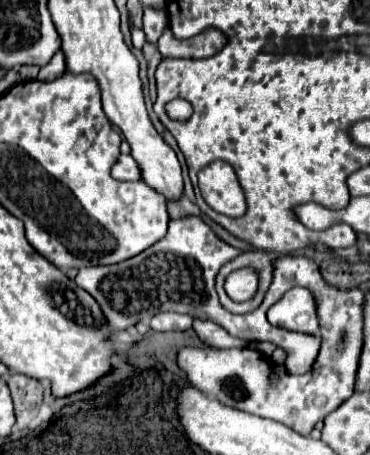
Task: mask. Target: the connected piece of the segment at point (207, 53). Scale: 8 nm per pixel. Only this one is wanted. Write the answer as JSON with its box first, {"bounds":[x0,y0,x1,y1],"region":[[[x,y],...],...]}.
{"bounds":[157,25,227,59],"region":[[[169,25],[165,27],[163,35],[157,41],[157,47],[161,55],[165,57],[181,57],[181,59],[199,59],[199,57],[211,57],[217,51],[225,47],[227,39],[217,29],[207,29],[201,35],[194,36],[188,40],[179,40],[173,37]]]}

